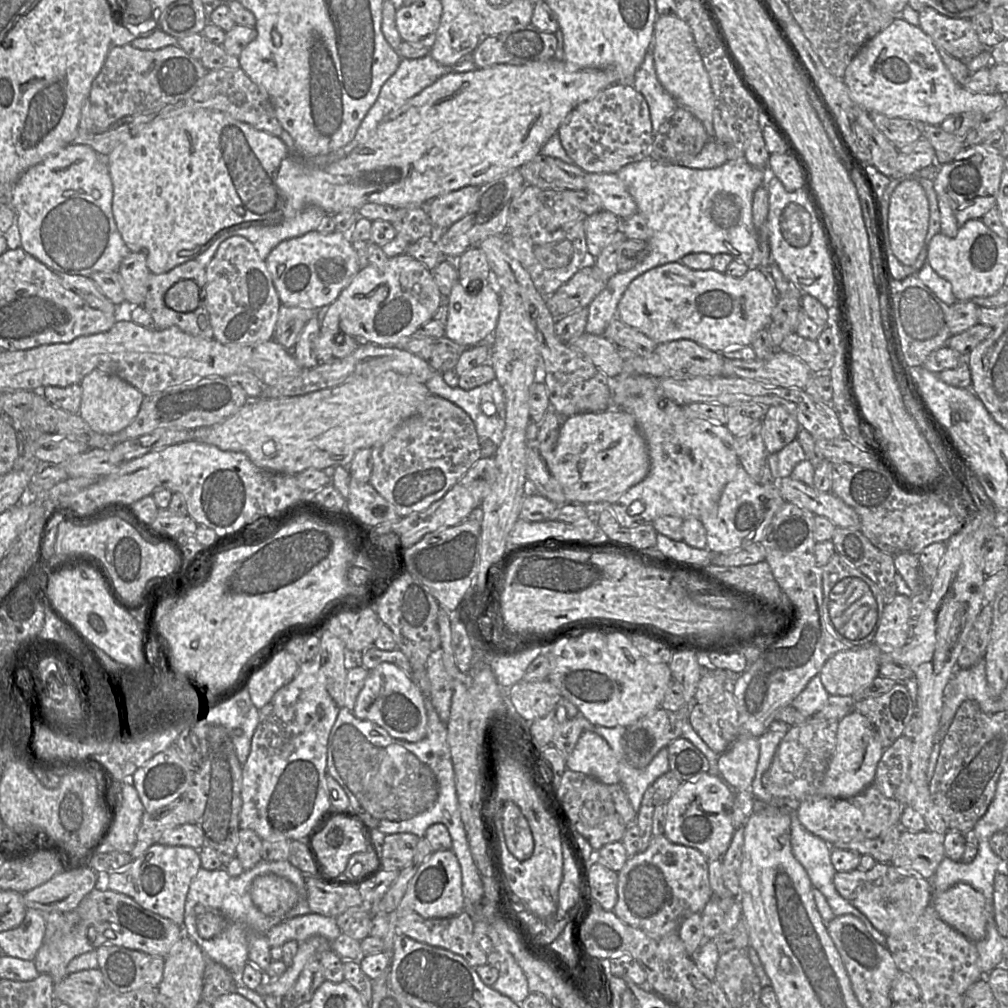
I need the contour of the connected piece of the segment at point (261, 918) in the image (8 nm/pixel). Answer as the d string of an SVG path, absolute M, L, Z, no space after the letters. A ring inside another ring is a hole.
M261 860L256 866L249 870L244 870L237 877L230 876L225 868L219 870L206 870L200 868L194 879L192 880L189 891L187 893L185 909L183 933L193 939L205 952L205 954L214 962L225 966L238 978L238 987L243 985L241 977L248 958L248 933L266 934L272 927L282 921L308 914L308 907L304 899L304 888L306 876L288 860L284 861L264 861ZM275 874L292 882L300 893L297 904L288 911L284 916L268 916L262 913L253 903L250 890L253 880L261 875ZM196 904L221 911L230 919L229 926L219 935L212 939L204 939L197 928L197 914L195 912Z

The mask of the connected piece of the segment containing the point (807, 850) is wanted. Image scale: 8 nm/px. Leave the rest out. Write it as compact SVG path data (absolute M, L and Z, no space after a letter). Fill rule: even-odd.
M786 810L786 812L789 813L791 820L790 841L792 853L806 870L813 888L819 890L825 896L835 916L841 916L844 914L851 914L856 916L866 925L868 931L875 938L875 940L884 947L886 947L886 935L880 932L879 930L873 928L868 919L837 892L833 883L833 879L837 871L835 870L831 862L831 852L834 847L832 847L820 837L809 832L799 821L795 811Z

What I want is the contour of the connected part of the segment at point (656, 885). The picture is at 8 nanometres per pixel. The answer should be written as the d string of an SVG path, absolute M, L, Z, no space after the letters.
M664 834L653 837L648 848L626 861L618 871L617 903L612 910L626 924L653 937L677 933L681 923L695 913L700 913L714 895L709 883L709 861L698 850L668 840Z

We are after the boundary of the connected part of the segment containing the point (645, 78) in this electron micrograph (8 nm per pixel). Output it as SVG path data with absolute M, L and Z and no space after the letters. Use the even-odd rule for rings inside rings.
M654 37L642 64L634 75L632 86L643 95L648 104L652 130L655 135L660 126L674 114L679 105L657 78L654 68L653 48Z

